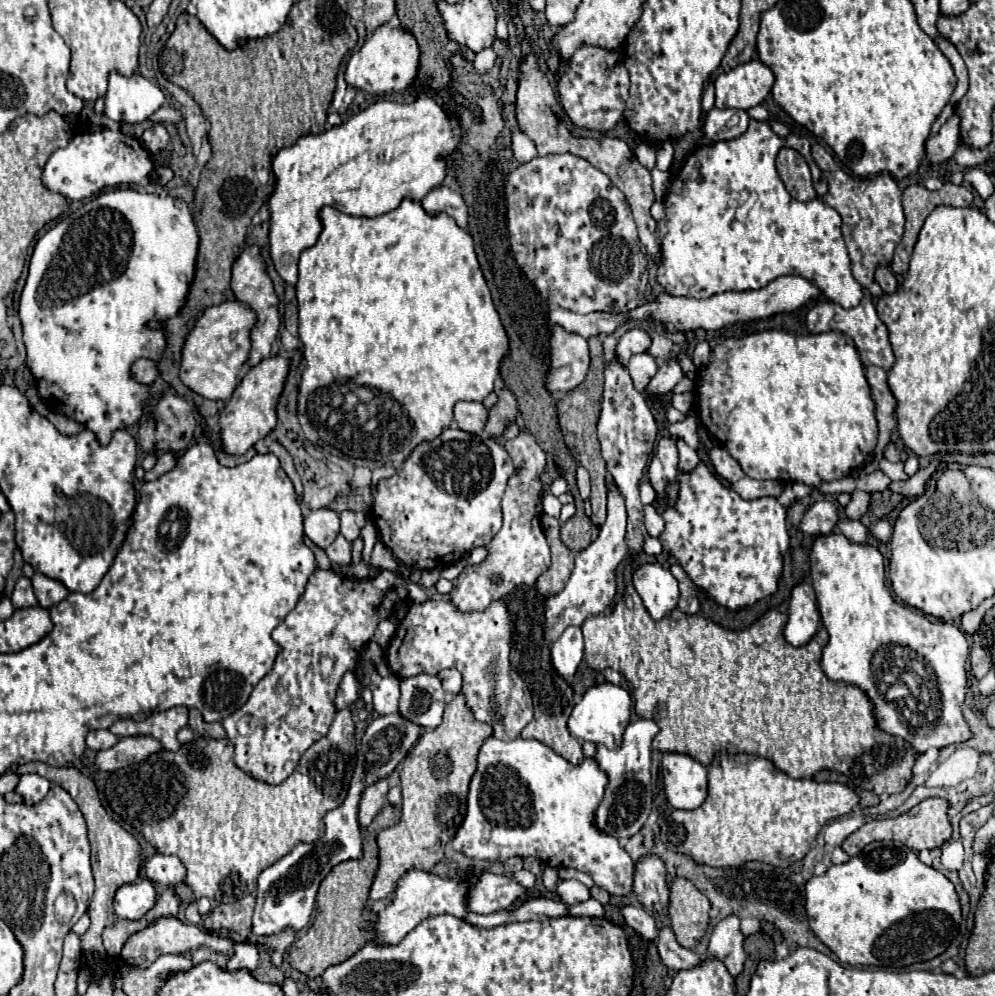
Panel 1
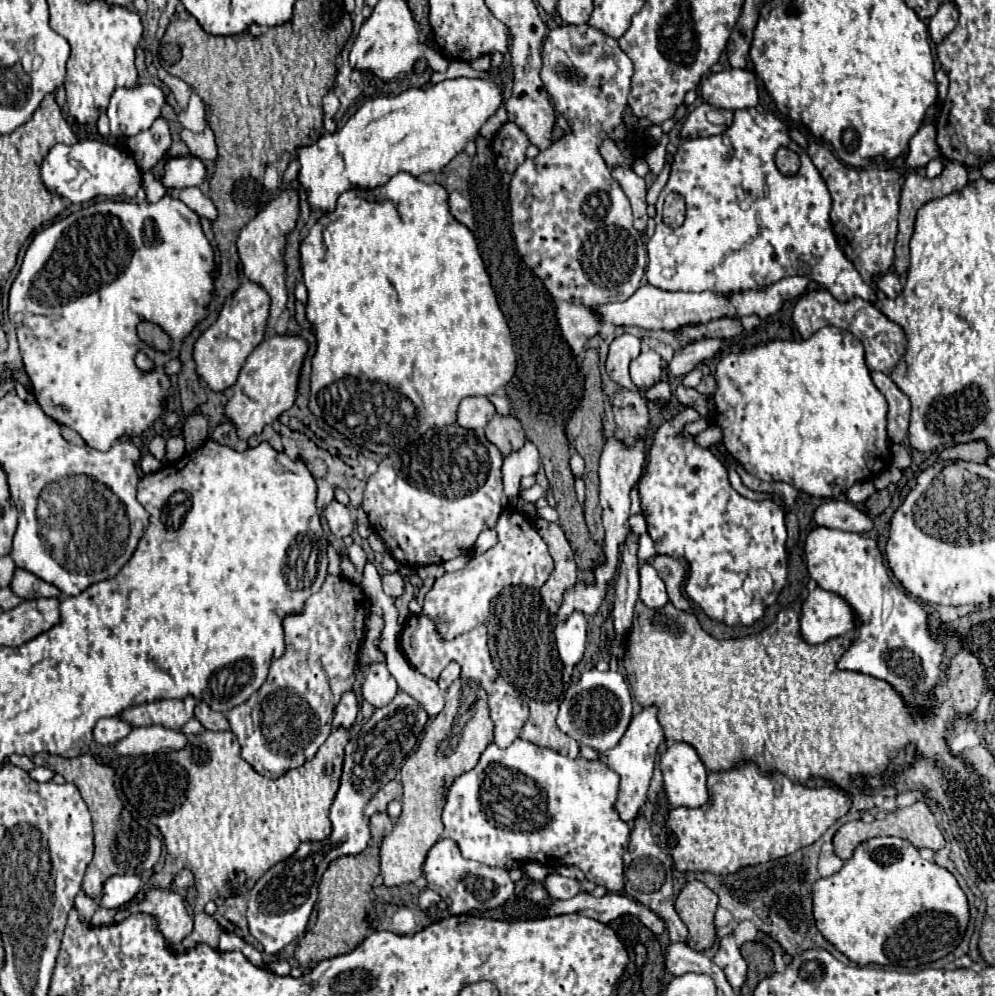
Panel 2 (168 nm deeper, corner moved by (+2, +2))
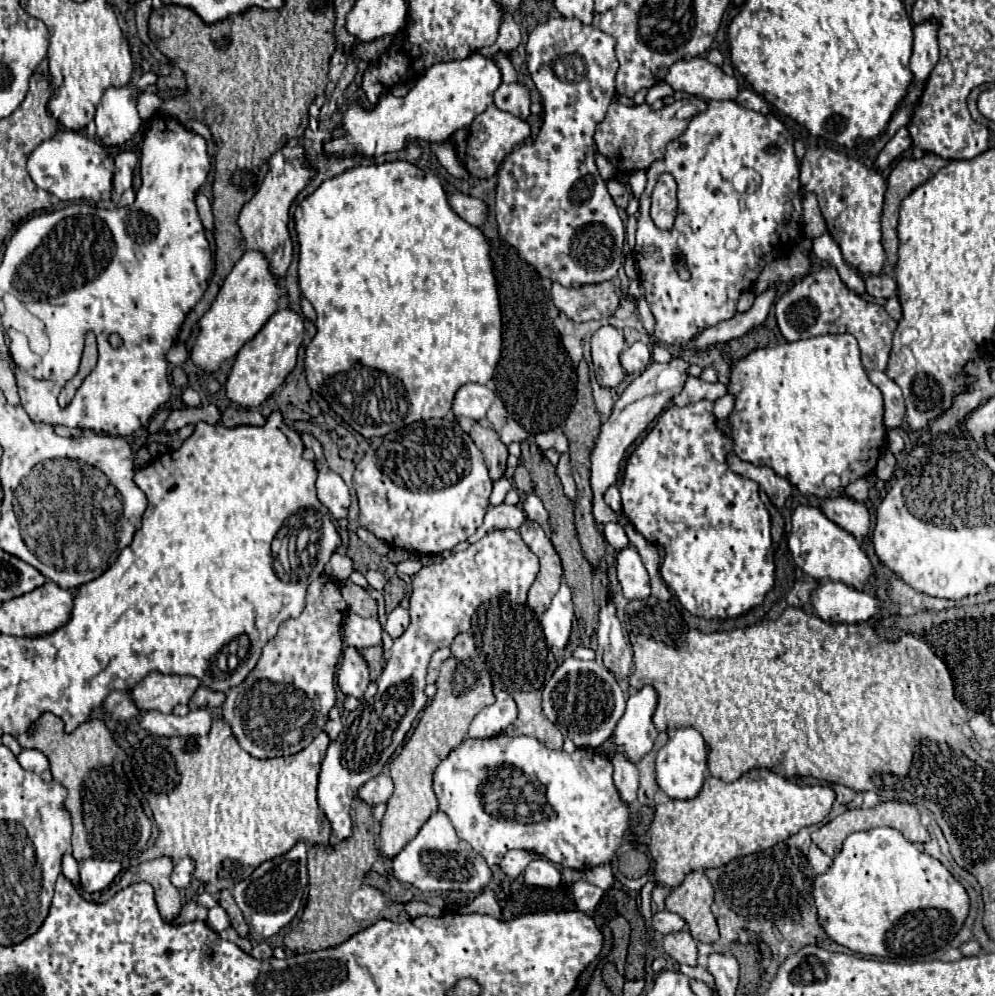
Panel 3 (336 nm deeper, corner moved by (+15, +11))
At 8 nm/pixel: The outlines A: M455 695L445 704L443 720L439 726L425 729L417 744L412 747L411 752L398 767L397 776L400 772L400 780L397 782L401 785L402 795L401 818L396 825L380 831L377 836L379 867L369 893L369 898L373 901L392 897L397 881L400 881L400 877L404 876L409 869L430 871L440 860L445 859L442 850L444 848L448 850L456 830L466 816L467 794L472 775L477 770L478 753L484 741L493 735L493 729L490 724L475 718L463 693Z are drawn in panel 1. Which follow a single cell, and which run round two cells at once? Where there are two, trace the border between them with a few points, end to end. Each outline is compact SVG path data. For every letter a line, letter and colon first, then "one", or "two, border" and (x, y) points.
A: one

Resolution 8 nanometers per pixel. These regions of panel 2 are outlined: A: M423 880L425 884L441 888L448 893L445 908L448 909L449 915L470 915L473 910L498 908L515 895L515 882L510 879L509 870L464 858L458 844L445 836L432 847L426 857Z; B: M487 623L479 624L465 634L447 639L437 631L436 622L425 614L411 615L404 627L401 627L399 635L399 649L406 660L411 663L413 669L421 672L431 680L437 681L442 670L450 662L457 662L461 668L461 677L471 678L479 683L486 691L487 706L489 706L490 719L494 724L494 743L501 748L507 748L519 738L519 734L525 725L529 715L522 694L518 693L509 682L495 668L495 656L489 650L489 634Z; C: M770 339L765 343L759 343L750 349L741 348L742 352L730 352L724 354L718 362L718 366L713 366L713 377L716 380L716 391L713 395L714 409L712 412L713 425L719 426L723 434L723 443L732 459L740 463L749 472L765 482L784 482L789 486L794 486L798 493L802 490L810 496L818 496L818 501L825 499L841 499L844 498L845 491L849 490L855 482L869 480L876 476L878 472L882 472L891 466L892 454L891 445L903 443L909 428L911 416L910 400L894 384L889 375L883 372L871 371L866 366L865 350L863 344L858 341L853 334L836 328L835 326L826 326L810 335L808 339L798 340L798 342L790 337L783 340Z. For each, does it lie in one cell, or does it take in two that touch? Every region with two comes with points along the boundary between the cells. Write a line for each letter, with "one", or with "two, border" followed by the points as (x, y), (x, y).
A: one
B: one
C: two, border (871, 371), (869, 373), (871, 380), (887, 404), (885, 432), (892, 443)

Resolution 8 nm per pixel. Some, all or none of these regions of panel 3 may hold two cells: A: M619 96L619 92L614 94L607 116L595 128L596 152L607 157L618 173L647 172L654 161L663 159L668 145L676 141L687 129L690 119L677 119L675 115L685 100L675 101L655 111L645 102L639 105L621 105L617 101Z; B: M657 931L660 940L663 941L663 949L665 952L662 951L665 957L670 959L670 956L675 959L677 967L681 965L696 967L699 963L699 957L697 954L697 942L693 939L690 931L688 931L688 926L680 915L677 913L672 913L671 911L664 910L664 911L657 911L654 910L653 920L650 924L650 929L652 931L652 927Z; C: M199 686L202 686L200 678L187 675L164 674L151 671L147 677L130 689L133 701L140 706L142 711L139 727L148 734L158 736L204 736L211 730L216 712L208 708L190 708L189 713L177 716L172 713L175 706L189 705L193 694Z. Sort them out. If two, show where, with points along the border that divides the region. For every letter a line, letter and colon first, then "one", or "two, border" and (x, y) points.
A: one
B: two, border (687, 928), (673, 932), (660, 937)
C: two, border (142, 712), (151, 709), (165, 713), (171, 712)

